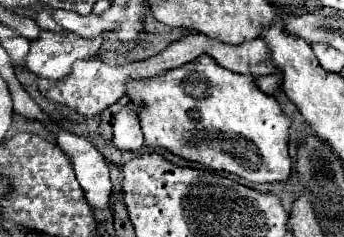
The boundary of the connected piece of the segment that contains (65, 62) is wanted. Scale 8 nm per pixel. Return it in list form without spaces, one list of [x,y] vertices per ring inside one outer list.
[[[110,30],[94,38],[82,38],[74,32],[58,34],[58,32],[42,32],[30,46],[30,54],[26,56],[26,68],[40,78],[60,80],[70,74],[72,66],[82,60],[90,60],[100,54],[104,38],[110,36]]]

